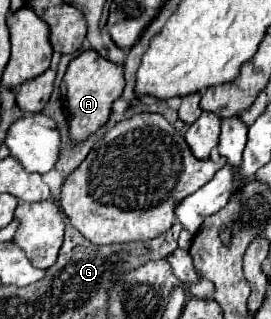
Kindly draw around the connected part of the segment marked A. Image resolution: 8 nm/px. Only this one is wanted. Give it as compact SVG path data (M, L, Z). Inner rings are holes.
M86 49L82 55L70 61L66 75L62 79L60 91L62 91L60 95L64 101L64 109L68 113L70 139L74 143L82 143L108 123L112 105L124 91L124 71L120 65L114 65L108 59L102 59L94 49Z

